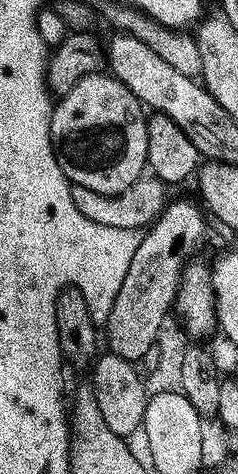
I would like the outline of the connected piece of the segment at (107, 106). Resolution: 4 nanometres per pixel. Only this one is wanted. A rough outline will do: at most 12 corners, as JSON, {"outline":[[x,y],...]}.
{"outline":[[109,72],[53,103],[71,183],[123,194],[147,169],[143,103]]}

